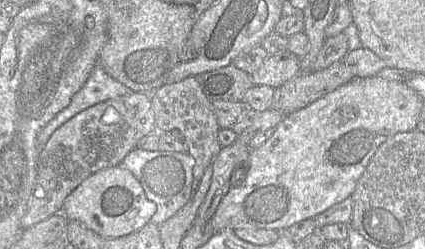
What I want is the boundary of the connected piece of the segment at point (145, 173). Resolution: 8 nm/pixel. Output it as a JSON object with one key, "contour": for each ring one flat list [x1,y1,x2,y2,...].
{"contour":[[131,150,120,165,128,169,141,184,146,197,157,206,152,224,160,225,175,215,192,194,194,159,188,152]]}

